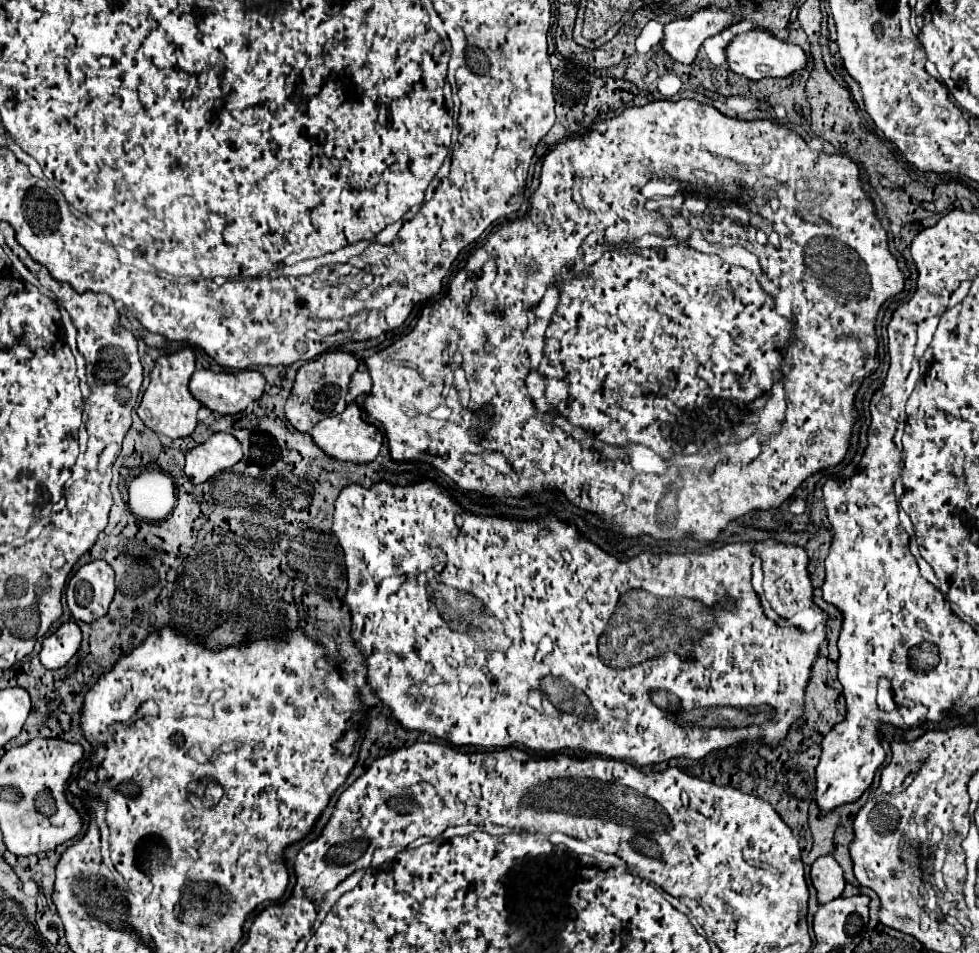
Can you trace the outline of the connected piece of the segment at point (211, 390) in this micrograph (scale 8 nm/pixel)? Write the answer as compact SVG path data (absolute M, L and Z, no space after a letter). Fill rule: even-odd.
M197 370L191 376L191 394L207 408L219 414L239 414L251 402L261 398L265 378L259 370L211 372Z

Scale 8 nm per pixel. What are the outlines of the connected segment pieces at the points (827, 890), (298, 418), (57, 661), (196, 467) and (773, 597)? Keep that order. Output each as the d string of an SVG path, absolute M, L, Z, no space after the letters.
M821 856L811 866L811 880L819 894L819 904L825 904L829 900L835 900L843 894L845 888L845 876L841 864L831 856Z
M343 350L323 352L321 356L303 364L297 372L295 386L285 404L285 414L289 422L297 430L309 432L319 420L343 412L347 406L345 398L349 394L349 382L351 382L351 376L357 372L357 366L359 366L359 360L351 352L343 352Z
M69 620L61 624L55 634L43 640L39 660L49 670L63 668L77 654L79 646L81 646L81 628L73 620Z
M215 432L211 438L191 450L187 450L185 474L193 484L209 480L215 472L231 468L241 460L241 444L227 432Z
M767 538L767 540L761 540L761 542L755 544L755 552L763 558L763 572L765 572L763 590L765 590L765 598L771 602L773 610L781 618L791 618L799 610L815 606L811 574L809 574L809 570L805 574L803 568L797 568L797 562L801 562L801 564L807 562L807 568L809 568L809 558L807 558L805 548L801 548L797 544L783 544L783 542L777 542L775 538Z

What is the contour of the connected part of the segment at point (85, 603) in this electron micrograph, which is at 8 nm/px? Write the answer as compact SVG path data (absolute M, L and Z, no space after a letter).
M105 560L83 564L67 584L67 606L77 622L93 622L107 614L115 594L115 572Z

